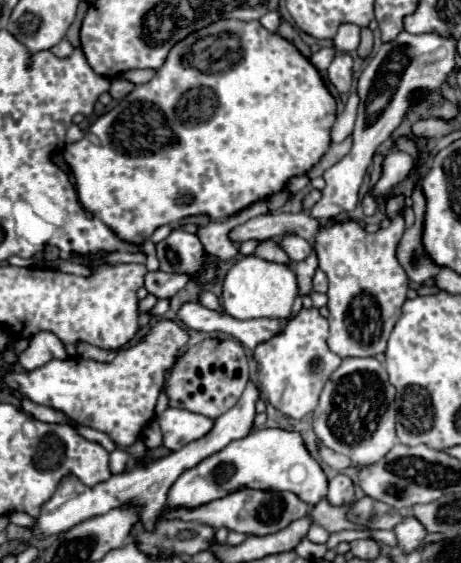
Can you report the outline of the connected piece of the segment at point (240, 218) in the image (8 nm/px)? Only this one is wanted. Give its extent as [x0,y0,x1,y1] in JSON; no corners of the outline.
[196,200,268,262]

